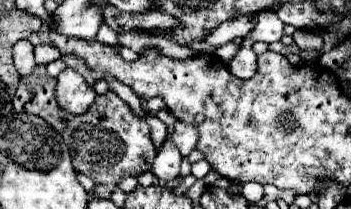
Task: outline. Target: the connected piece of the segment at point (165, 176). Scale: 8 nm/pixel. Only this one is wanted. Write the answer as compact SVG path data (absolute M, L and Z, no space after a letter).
M166 139L160 153L154 159L152 173L162 181L176 179L180 175L180 163L182 163L182 155L180 155L178 147L170 139Z

